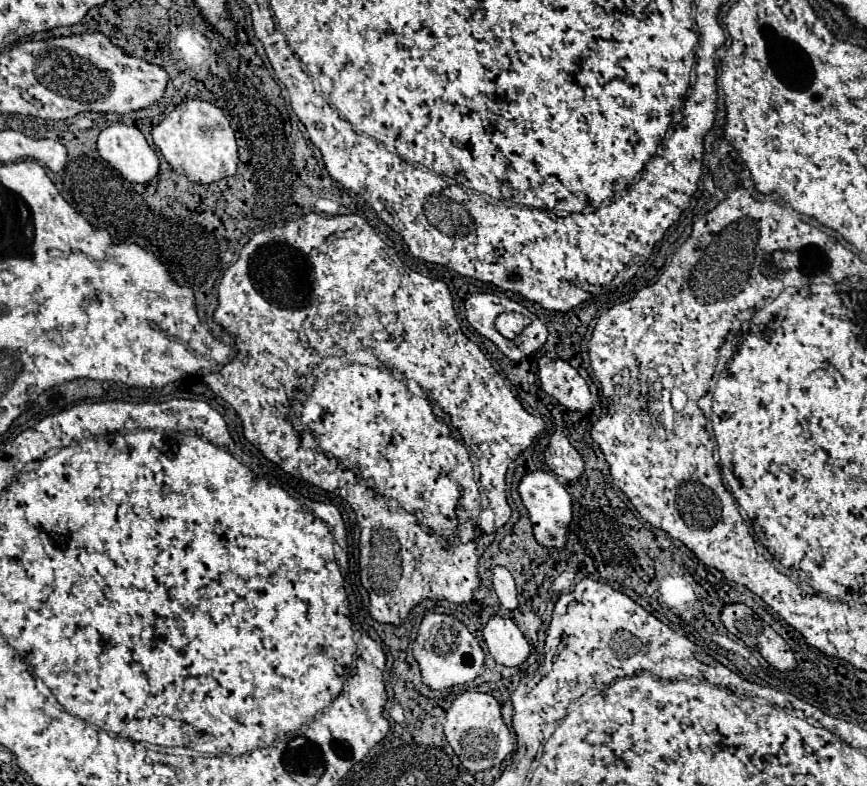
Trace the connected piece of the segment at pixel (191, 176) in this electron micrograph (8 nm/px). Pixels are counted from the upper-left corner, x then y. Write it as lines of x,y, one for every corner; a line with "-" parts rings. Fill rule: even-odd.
186,100
164,114
160,124
152,128
152,140
172,170
192,182
210,184
236,174
238,146
234,130
224,112
206,100

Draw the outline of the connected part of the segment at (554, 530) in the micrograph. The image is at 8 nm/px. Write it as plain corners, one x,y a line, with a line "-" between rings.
536,470
536,472
528,472
518,486
518,492
522,496
522,502
530,514
532,520
532,530
534,530
534,538
548,548
562,548
566,542
566,532
568,532
568,524
572,520
572,500
570,494
566,492
566,488
556,480
554,474
544,472
544,470

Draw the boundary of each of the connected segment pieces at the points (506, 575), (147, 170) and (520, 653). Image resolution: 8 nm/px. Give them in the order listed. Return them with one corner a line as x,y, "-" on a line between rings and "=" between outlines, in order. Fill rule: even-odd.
496,566
496,568
492,570
492,584
494,584
494,590
496,590
498,598
500,598
500,604
502,604
506,610
518,608
516,584
514,584
512,574
510,574
504,566
=
112,124
102,130
98,154
130,182
150,182
158,174
158,156
136,126
=
492,616
484,626
484,640
488,642
488,652
492,658
504,666
518,666
530,654
524,634
510,618

